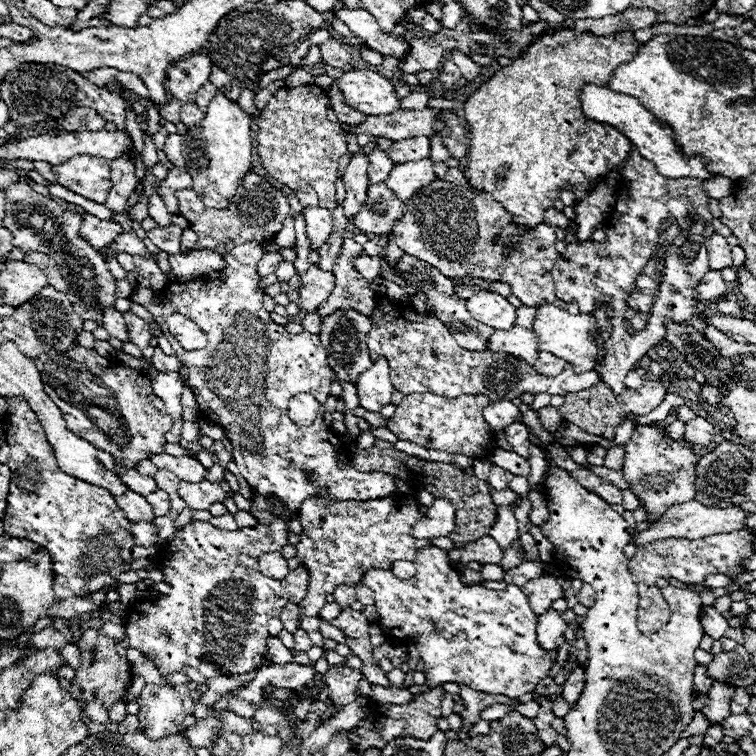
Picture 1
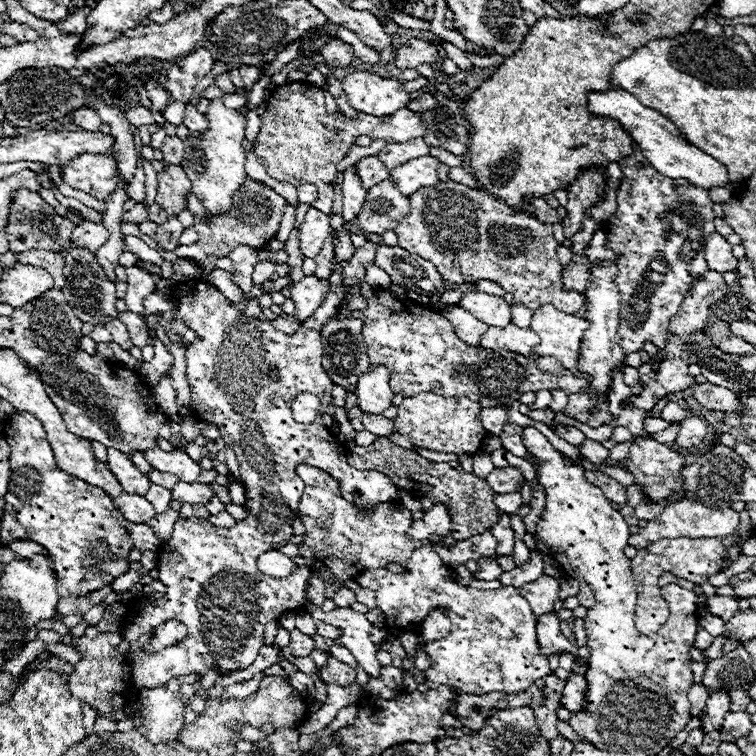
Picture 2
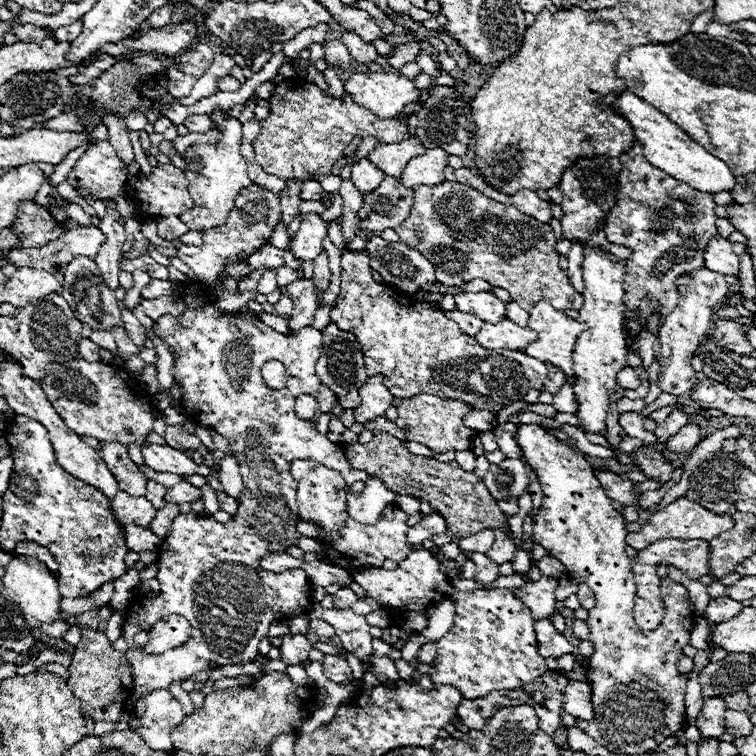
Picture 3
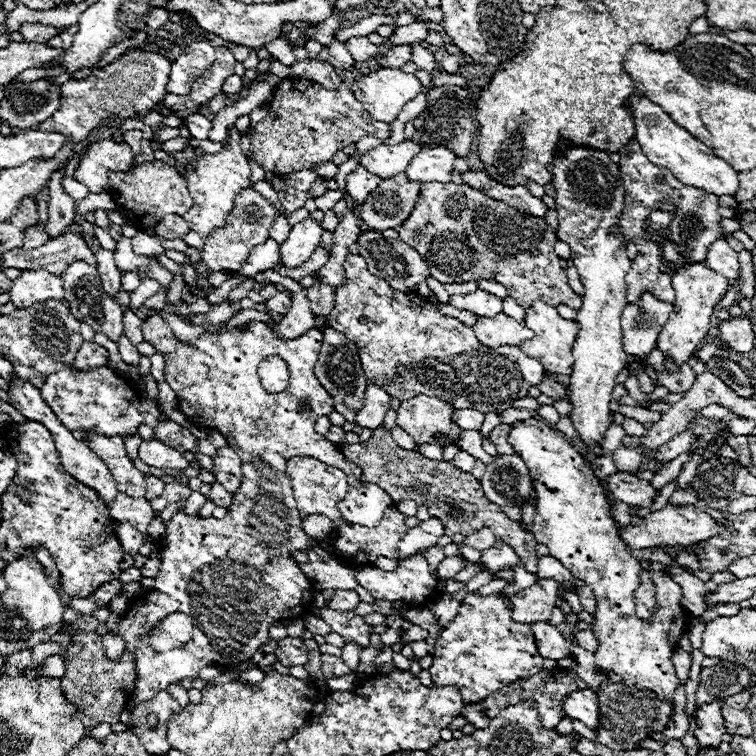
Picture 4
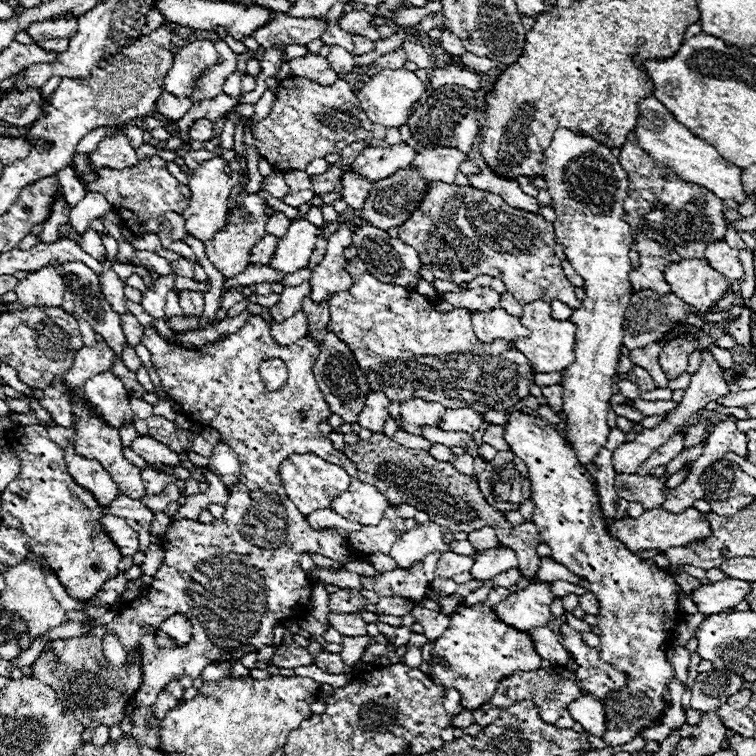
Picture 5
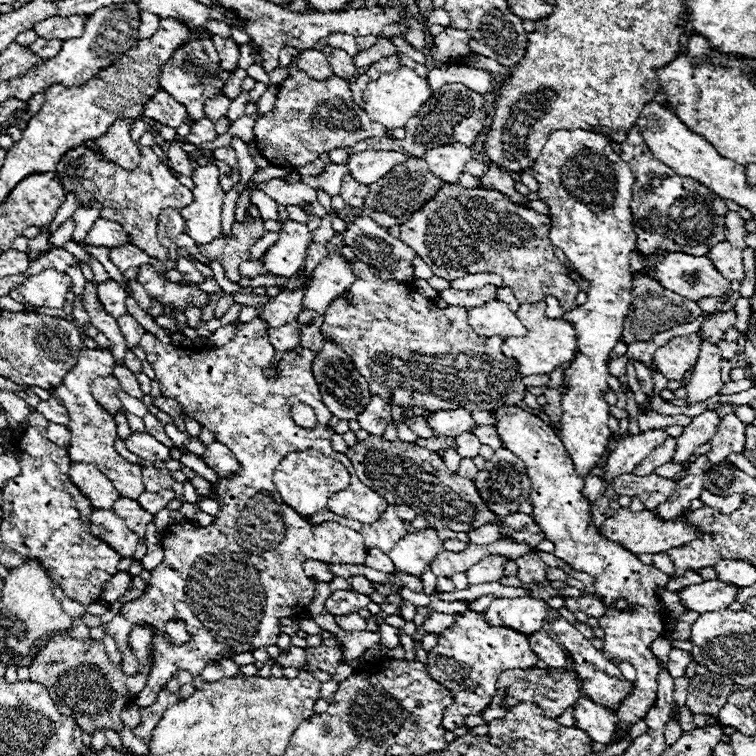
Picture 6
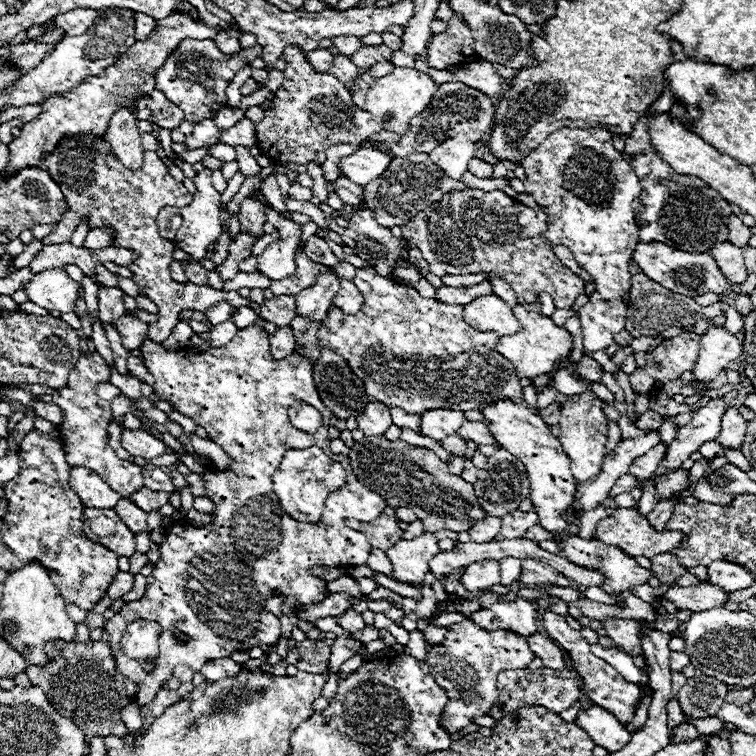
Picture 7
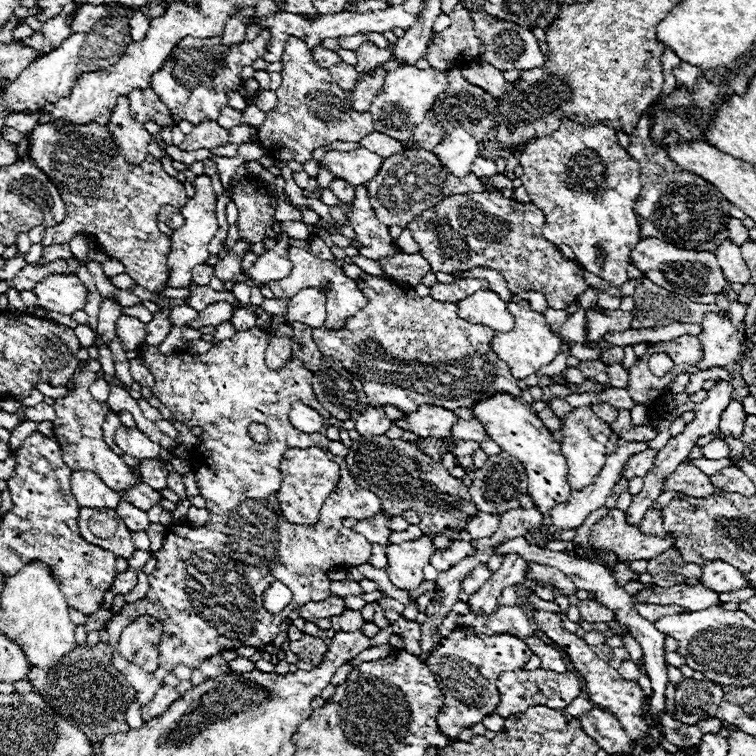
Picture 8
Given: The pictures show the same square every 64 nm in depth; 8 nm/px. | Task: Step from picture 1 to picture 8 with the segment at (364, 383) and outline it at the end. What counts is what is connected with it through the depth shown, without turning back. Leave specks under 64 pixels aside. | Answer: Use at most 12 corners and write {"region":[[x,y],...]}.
{"region":[[368,406],[356,422],[360,436],[386,434],[392,422],[382,408]]}

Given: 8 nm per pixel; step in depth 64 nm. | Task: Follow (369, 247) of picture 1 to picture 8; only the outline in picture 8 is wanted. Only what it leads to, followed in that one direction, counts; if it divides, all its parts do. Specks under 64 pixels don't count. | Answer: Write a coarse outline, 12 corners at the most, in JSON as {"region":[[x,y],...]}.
{"region":[[378,276],[322,358],[368,404],[470,408],[522,394],[456,304]]}

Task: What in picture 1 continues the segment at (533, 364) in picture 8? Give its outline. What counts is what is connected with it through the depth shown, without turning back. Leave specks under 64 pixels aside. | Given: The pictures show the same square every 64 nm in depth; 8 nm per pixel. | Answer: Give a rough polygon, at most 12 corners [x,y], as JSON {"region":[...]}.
{"region":[[554,304],[536,310],[532,330],[540,352],[594,368],[598,348],[590,314]]}

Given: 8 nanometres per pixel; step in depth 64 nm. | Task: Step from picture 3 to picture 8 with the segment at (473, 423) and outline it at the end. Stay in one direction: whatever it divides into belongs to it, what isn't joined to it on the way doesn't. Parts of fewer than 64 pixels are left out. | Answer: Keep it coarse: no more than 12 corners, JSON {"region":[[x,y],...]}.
{"region":[[422,404],[392,424],[422,438],[450,436],[458,418]]}

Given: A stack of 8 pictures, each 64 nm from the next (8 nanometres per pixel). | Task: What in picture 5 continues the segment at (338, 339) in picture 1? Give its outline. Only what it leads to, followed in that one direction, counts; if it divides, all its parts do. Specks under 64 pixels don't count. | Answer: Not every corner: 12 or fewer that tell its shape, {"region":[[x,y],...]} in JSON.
{"region":[[326,334],[312,366],[330,410],[356,422],[370,394],[350,348]]}

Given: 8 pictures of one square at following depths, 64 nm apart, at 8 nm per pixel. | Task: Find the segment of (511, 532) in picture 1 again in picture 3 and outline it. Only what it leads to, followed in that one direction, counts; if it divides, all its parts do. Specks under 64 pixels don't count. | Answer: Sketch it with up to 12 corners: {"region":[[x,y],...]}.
{"region":[[494,532],[496,540],[486,556],[494,564],[512,562],[516,546],[504,532]]}

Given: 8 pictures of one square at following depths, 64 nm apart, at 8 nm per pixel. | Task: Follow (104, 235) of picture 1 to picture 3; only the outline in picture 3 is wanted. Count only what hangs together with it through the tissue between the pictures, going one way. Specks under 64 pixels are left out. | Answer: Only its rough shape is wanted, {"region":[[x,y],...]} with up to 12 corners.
{"region":[[78,226],[44,248],[14,248],[16,268],[44,268],[63,281],[74,256],[96,258],[100,228]]}

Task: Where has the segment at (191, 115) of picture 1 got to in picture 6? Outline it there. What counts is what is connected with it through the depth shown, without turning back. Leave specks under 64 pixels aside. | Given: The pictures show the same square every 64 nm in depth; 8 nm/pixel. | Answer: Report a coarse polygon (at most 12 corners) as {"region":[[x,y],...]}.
{"region":[[208,118],[192,122],[186,140],[194,146],[218,138]]}

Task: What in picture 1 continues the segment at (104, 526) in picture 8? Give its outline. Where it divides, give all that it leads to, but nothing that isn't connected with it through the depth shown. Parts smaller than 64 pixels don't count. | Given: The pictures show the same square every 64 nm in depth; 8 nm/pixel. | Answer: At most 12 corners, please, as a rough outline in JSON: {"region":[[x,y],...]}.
{"region":[[152,522],[130,524],[138,546],[154,546],[158,532]]}

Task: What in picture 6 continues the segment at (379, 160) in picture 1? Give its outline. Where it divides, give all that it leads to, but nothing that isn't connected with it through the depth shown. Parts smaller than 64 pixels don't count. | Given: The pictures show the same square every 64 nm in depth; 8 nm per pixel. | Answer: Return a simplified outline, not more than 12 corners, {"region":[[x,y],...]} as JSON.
{"region":[[342,178],[340,198],[352,208],[362,208],[368,186]]}

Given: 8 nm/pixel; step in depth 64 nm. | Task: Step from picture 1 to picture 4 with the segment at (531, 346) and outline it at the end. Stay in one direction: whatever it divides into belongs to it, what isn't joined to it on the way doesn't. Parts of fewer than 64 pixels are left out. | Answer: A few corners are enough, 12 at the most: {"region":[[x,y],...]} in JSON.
{"region":[[504,312],[478,316],[476,338],[484,346],[520,346],[534,332]]}

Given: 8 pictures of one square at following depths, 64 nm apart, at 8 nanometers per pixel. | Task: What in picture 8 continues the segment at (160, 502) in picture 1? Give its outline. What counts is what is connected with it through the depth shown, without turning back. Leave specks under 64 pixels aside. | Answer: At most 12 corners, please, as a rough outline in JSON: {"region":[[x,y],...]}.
{"region":[[154,458],[140,460],[142,482],[166,488],[168,472]]}

